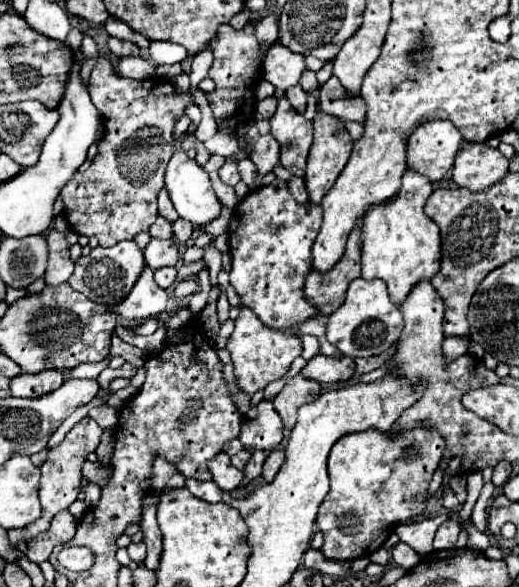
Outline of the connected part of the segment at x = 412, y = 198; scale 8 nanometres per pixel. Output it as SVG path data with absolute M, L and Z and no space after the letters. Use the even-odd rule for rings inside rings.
M406 168L398 194L382 204L372 206L360 228L360 254L362 254L362 278L382 278L388 284L388 294L394 304L400 304L410 288L422 280L432 278L440 268L440 230L424 214L424 204L432 194L432 182Z

